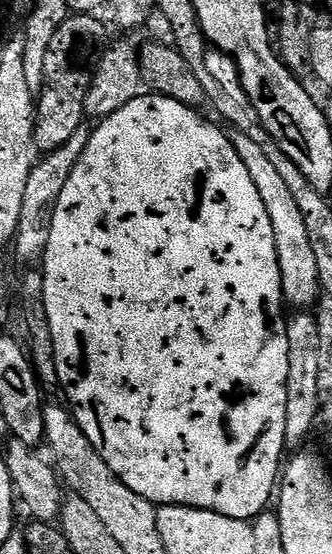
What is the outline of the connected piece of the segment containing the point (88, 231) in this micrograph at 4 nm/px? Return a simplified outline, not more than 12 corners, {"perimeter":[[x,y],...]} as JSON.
{"perimeter":[[139,93],[40,263],[132,493],[253,520],[287,316],[233,138]]}

